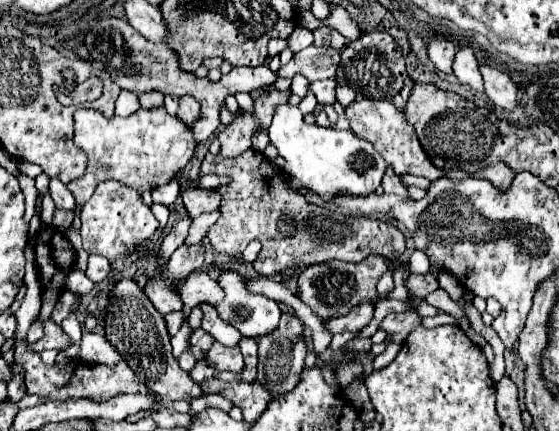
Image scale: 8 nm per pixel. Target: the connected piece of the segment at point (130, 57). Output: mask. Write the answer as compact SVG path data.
M104 17L98 19L84 35L84 45L90 51L94 61L100 61L104 69L110 73L110 77L120 85L120 89L128 89L134 93L144 93L158 89L164 95L192 95L201 105L201 118L193 126L194 138L198 143L206 141L220 125L218 121L218 111L220 105L224 105L224 97L228 93L238 93L238 91L254 91L260 87L270 87L276 81L276 73L270 71L268 65L260 67L234 67L228 75L224 75L218 83L204 79L196 79L192 73L186 73L178 67L178 57L170 47L164 47L162 43L150 43L142 39L134 27L128 25L126 19L116 19L116 17Z

